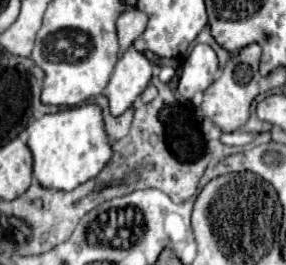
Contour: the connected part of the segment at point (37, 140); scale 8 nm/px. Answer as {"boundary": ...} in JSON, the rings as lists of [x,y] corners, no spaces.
{"boundary":[[[99,104],[59,108],[63,110],[37,119],[32,114],[26,128],[27,146],[33,154],[33,176],[43,186],[53,186],[57,190],[75,190],[103,170],[103,166],[113,158],[113,146],[111,138],[105,132],[103,110]]]}

